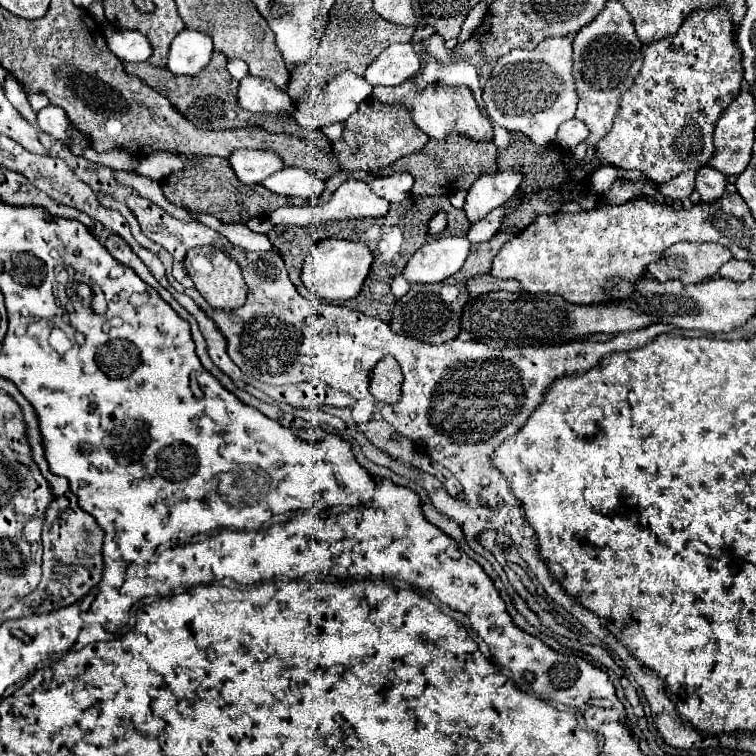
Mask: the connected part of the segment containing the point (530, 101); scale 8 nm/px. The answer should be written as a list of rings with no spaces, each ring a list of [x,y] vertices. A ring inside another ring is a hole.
[[[546,38],[534,50],[512,50],[498,58],[490,82],[484,86],[484,102],[498,126],[520,130],[538,146],[554,142],[558,126],[574,118],[578,104],[572,76],[572,38]]]

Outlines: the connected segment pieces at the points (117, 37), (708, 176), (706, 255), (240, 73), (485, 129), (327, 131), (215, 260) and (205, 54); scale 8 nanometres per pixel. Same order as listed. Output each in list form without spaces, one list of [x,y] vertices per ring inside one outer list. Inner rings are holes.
[[[108,26],[104,38],[108,48],[124,62],[144,62],[152,55],[147,38],[136,30],[116,30],[114,26]]]
[[[700,168],[696,176],[696,192],[700,194],[700,202],[716,202],[726,192],[726,176],[714,168]]]
[[[678,242],[658,262],[648,264],[648,272],[660,282],[682,280],[684,284],[698,284],[712,278],[730,258],[730,250],[722,244]]]
[[[230,60],[228,62],[228,72],[234,80],[242,80],[244,76],[248,76],[248,66],[242,60]]]
[[[408,78],[406,82],[384,88],[376,86],[372,90],[372,98],[386,104],[404,104],[414,120],[414,124],[426,132],[430,138],[444,140],[448,134],[460,134],[470,140],[492,140],[492,122],[488,118],[482,118],[482,112],[478,110],[478,104],[472,96],[472,90],[468,86],[448,86],[448,84],[428,84],[426,88],[418,88],[414,78]]]
[[[334,122],[334,124],[330,124],[330,126],[324,126],[322,128],[322,134],[330,140],[330,142],[336,142],[336,140],[340,140],[342,138],[342,132],[344,132],[344,126],[342,126],[344,122]]]
[[[192,248],[186,254],[184,266],[188,270],[188,276],[192,278],[196,290],[204,296],[204,300],[216,308],[216,310],[236,310],[246,302],[248,288],[242,278],[240,266],[220,248]]]
[[[184,28],[170,46],[166,68],[180,76],[196,76],[208,66],[212,50],[214,48],[210,36]]]

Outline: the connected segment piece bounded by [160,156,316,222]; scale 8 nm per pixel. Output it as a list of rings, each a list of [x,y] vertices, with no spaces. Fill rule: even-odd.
[[[202,156],[202,162],[194,170],[182,170],[182,174],[170,176],[170,180],[162,180],[162,190],[168,202],[196,212],[214,214],[222,222],[248,222],[252,218],[266,218],[270,212],[274,212],[280,206],[308,206],[316,200],[300,200],[300,198],[286,198],[280,194],[274,194],[266,190],[262,184],[246,186],[238,180],[234,170],[230,168],[230,162],[226,158],[218,156]]]

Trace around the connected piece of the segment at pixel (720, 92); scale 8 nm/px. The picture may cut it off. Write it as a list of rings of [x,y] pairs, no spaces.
[[[708,10],[684,18],[680,30],[664,40],[644,46],[644,64],[628,94],[622,96],[612,130],[598,142],[596,152],[602,160],[624,170],[640,170],[654,182],[668,182],[686,170],[698,170],[714,152],[712,130],[722,110],[740,94],[742,52],[734,44],[732,22],[726,10]]]

